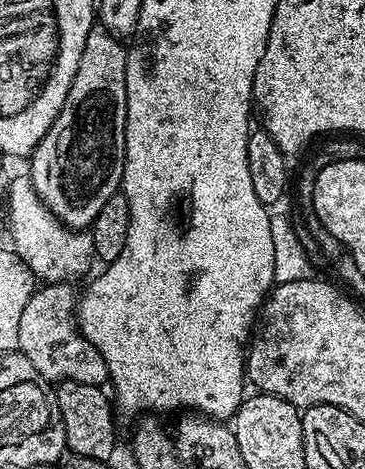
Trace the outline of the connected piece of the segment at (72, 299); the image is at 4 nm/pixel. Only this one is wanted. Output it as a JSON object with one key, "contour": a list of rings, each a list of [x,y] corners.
{"contour":[[[54,281],[34,288],[31,300],[19,319],[19,352],[31,359],[31,367],[51,383],[74,381],[104,386],[109,381],[107,363],[77,328],[75,314],[79,293],[71,286],[63,281]]]}

